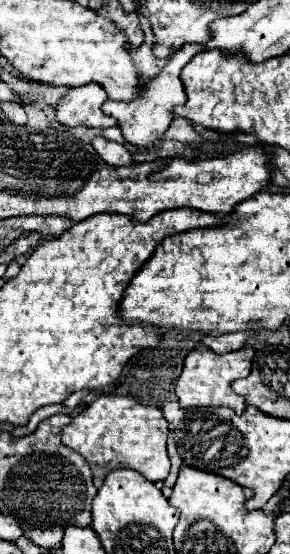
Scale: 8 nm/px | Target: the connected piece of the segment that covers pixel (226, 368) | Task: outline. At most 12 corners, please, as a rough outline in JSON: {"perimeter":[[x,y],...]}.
{"perimeter":[[199,346],[185,358],[175,392],[181,408],[229,406],[245,398],[231,382],[251,372],[255,350],[215,354]]}

